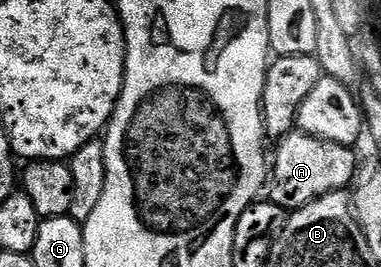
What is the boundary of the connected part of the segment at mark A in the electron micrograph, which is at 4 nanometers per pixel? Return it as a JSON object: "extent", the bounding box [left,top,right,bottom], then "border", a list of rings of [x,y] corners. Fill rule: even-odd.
{"extent":[268,128,360,212],"border":[[[297,128],[277,139],[275,146],[278,147],[272,150],[272,165],[268,170],[268,198],[284,212],[298,210],[324,194],[345,191],[360,169],[360,158],[351,147],[303,134]]]}

